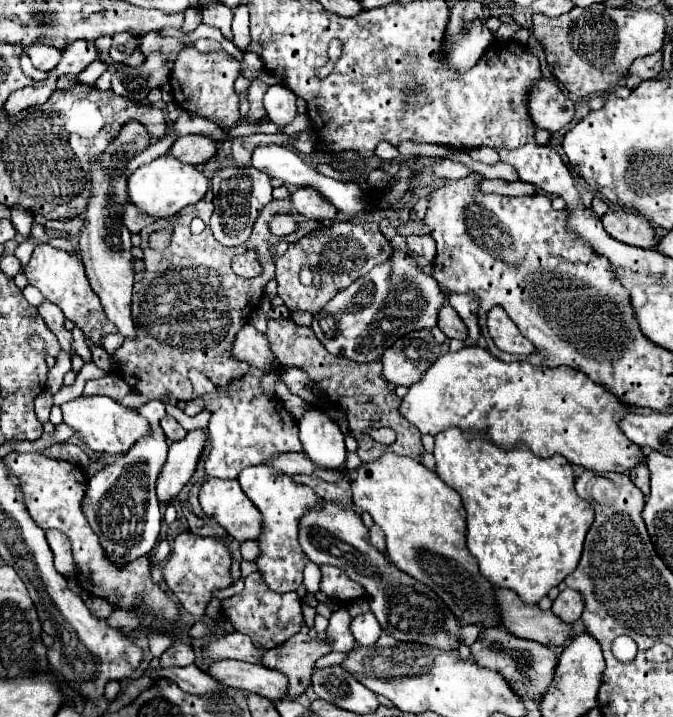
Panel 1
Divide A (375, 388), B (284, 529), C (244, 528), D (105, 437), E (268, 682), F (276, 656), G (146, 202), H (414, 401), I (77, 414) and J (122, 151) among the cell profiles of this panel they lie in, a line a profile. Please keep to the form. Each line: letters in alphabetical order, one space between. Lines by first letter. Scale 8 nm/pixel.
A
B
C
D I
E
F
G
H
J

